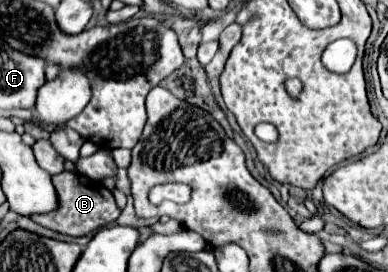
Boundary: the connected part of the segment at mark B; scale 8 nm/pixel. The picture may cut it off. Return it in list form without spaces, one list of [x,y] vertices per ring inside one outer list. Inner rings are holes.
[[[62,171],[52,177],[52,183],[56,187],[58,207],[46,215],[34,215],[34,221],[48,229],[60,231],[64,235],[80,237],[80,235],[86,235],[90,231],[96,231],[96,229],[114,222],[122,213],[112,197],[112,193],[104,185],[90,181],[84,175],[78,175],[74,171]]]

